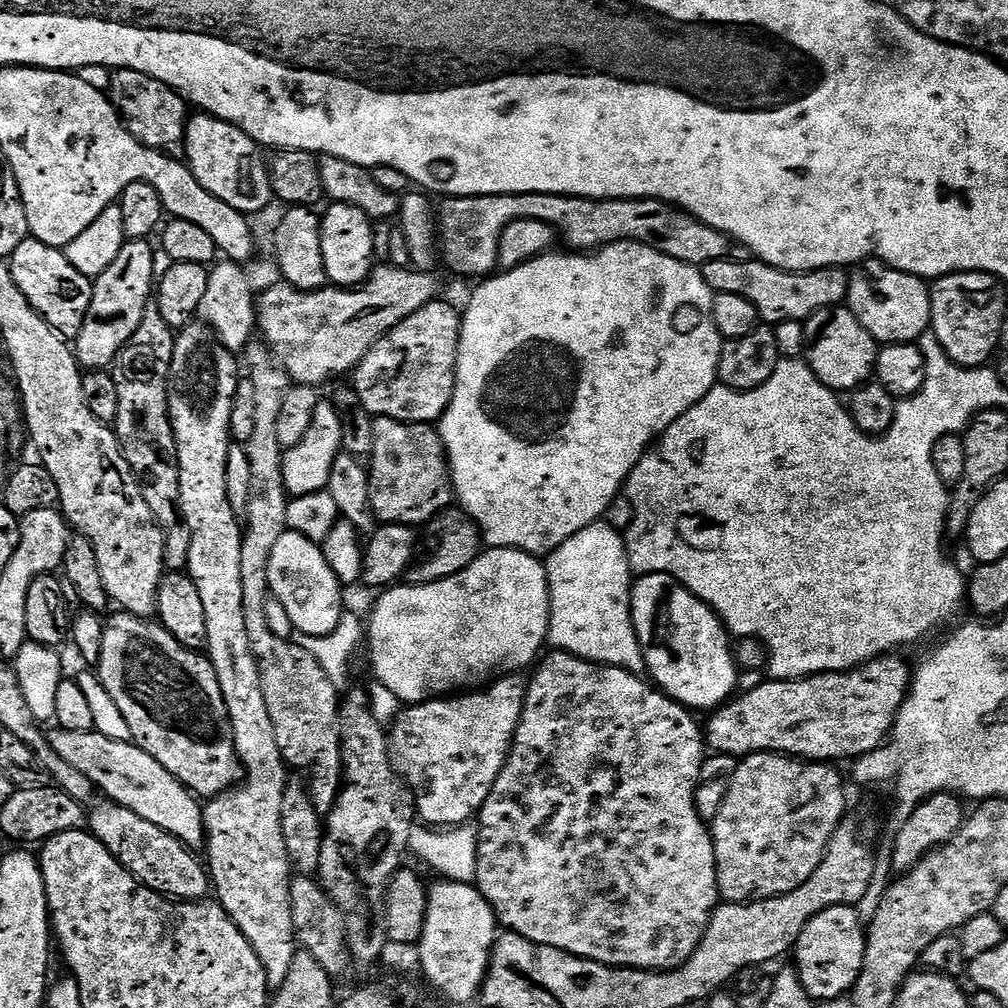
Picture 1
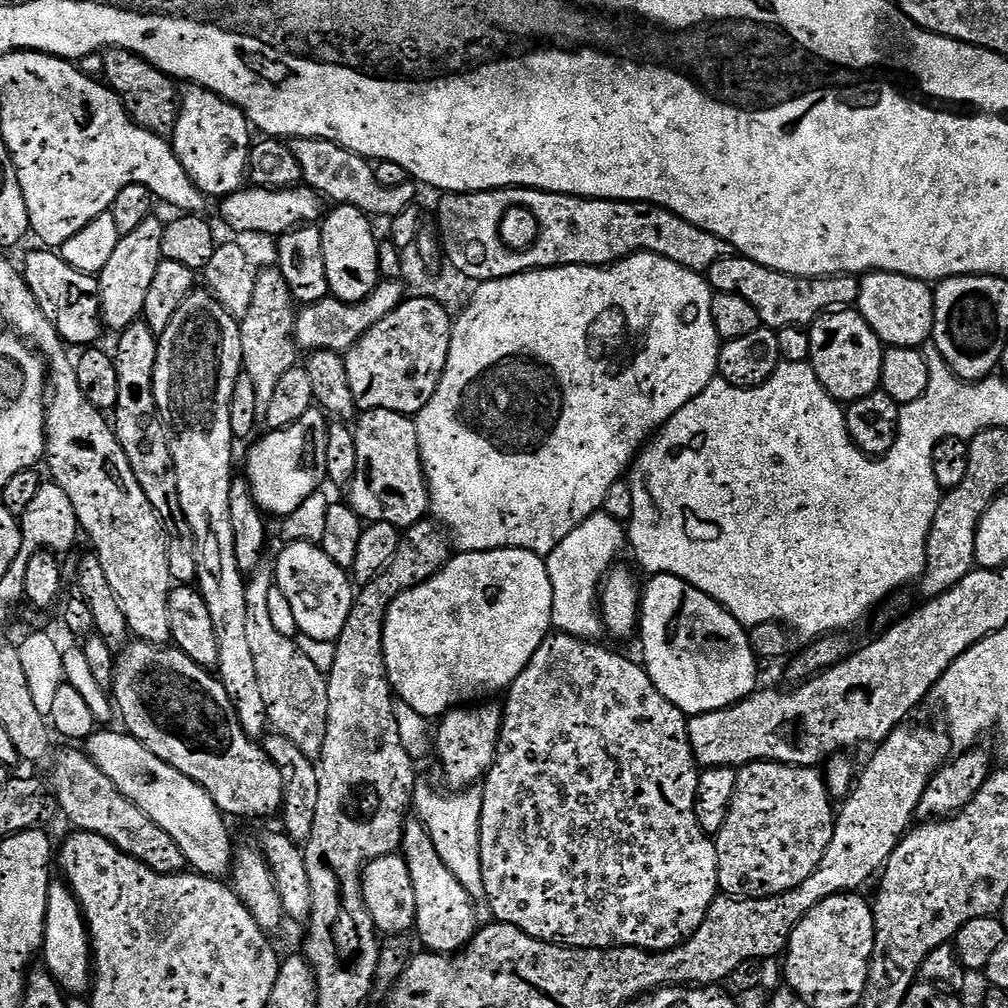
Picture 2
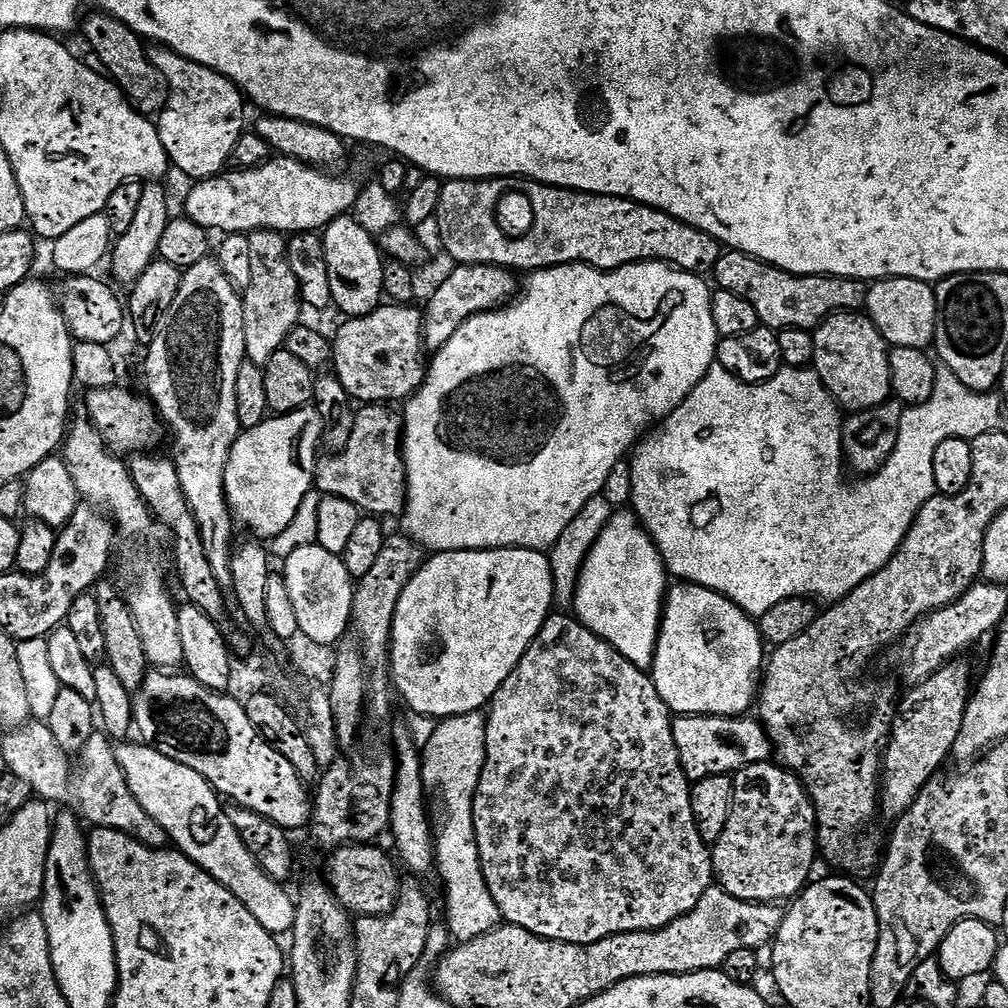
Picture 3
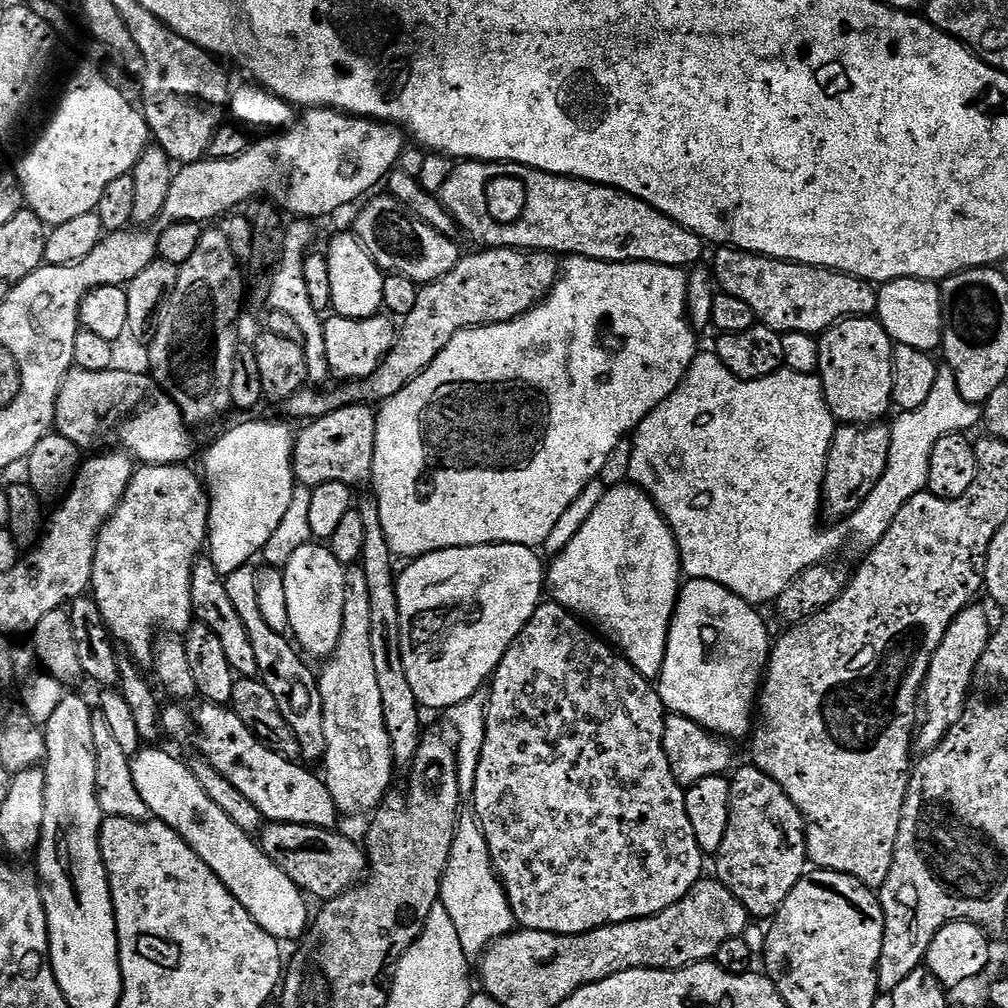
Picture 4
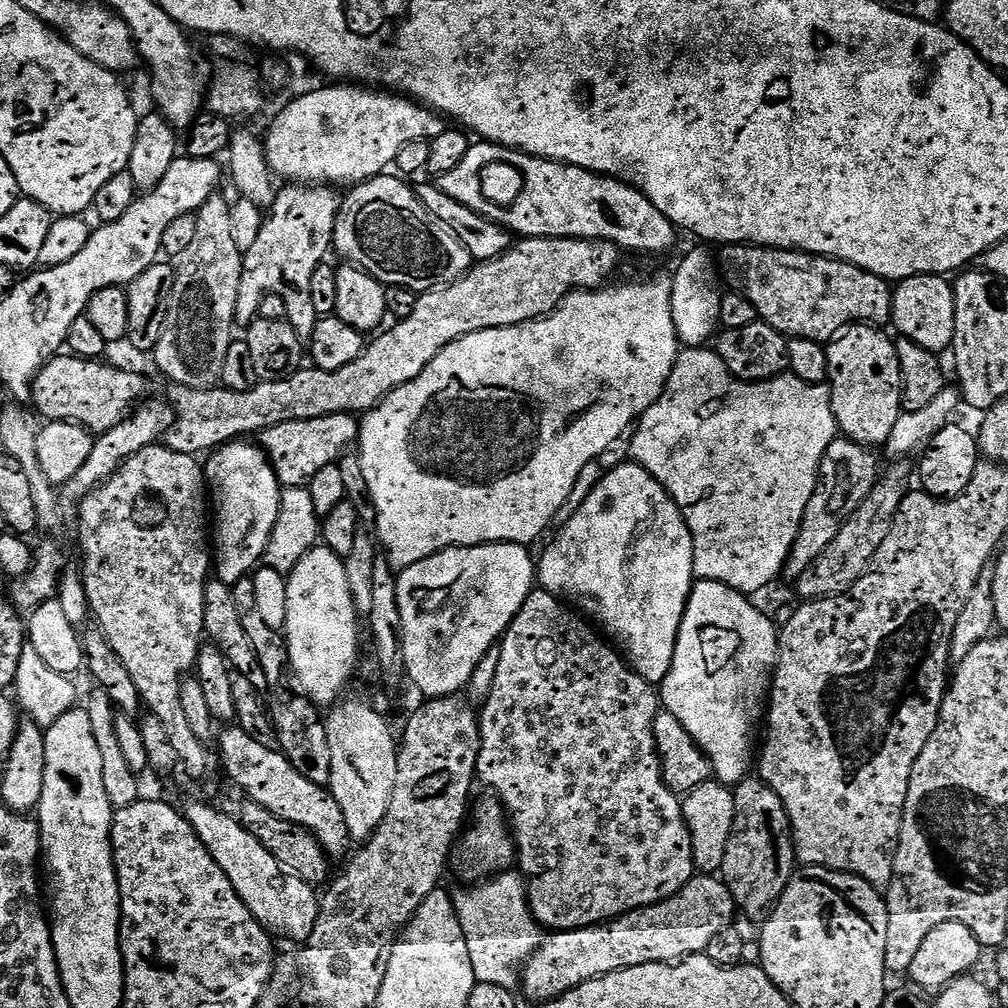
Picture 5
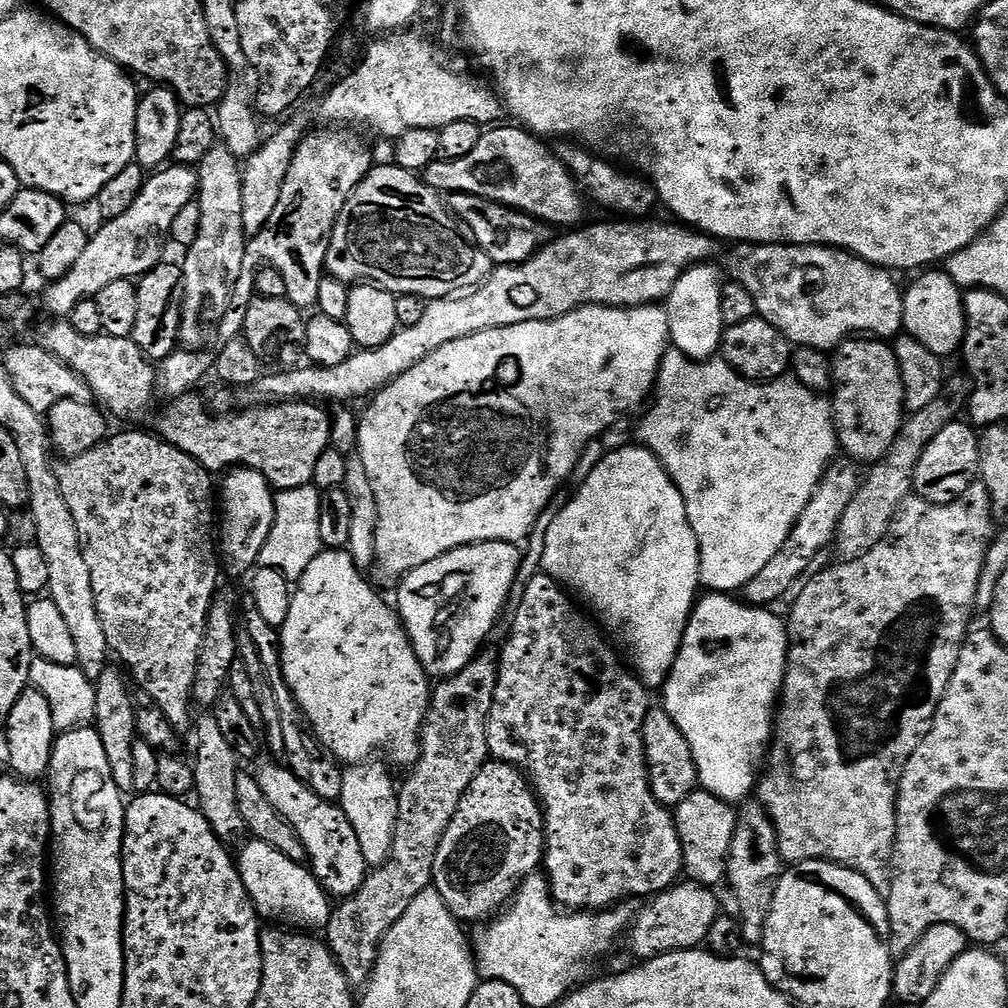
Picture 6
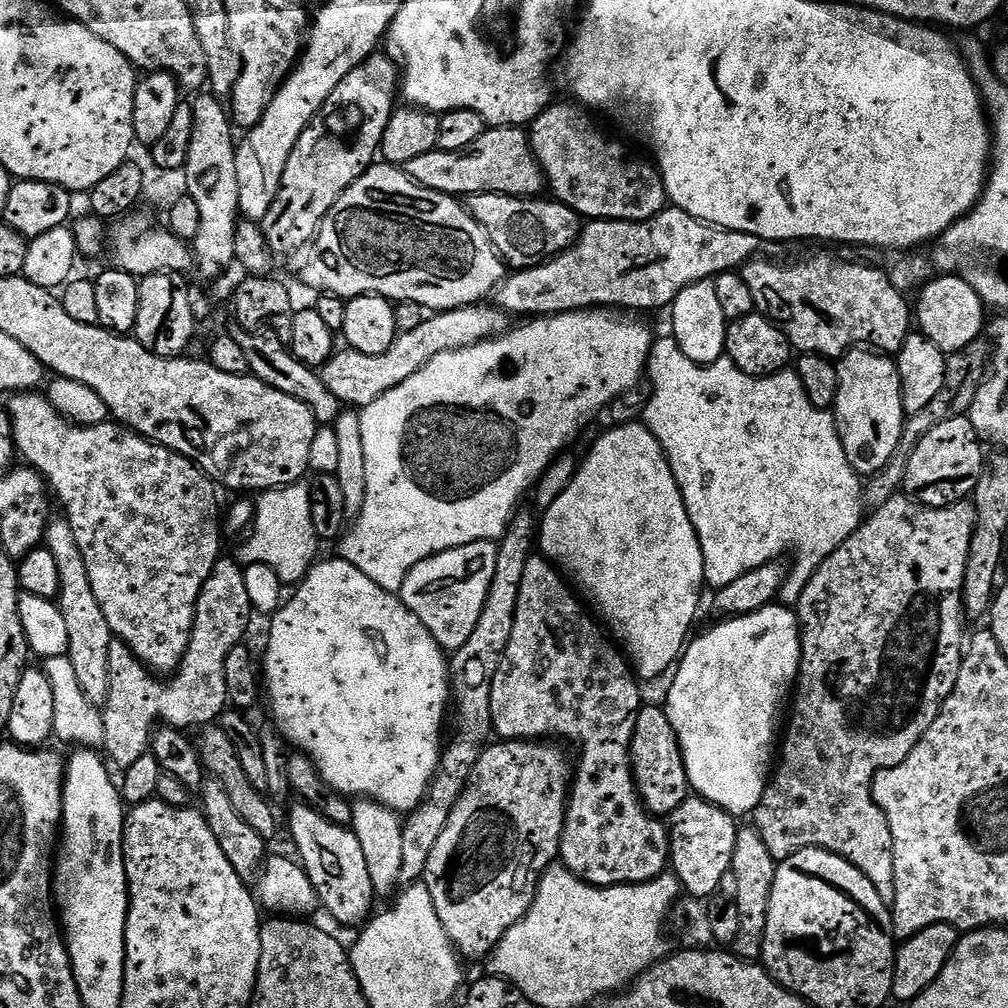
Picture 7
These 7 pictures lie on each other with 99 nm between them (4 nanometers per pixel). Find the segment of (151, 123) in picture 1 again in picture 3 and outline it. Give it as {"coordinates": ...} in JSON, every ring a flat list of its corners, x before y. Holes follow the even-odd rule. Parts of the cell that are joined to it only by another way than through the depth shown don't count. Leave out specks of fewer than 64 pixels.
{"coordinates":[[92,15,96,16,90,17,84,24,84,36,88,39,93,54,100,59,99,67,139,111,145,114,159,113,166,96,163,91,158,90,162,81,156,75,152,61,148,59,145,41,113,16]]}

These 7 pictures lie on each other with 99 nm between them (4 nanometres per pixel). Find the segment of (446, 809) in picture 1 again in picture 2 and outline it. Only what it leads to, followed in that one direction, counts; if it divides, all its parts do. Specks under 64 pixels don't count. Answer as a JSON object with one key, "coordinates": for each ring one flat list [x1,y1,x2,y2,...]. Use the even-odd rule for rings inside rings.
{"coordinates":[[476,702,471,706,453,708,444,713,440,724,434,728,434,752,440,755,440,764,444,767,447,787,463,790,483,781,496,758,496,746,500,737,500,727,504,713,499,703]]}

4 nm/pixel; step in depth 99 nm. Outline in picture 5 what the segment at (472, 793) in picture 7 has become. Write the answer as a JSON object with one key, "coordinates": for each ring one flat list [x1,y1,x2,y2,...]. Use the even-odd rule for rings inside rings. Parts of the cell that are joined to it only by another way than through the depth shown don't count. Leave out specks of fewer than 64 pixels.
{"coordinates":[[488,794,485,800,475,801,470,812,470,823,461,831,450,857,451,871,456,871,456,876,468,886,475,886,499,873,507,872,517,863,516,841,513,840,510,825,506,819,503,804,495,795]]}

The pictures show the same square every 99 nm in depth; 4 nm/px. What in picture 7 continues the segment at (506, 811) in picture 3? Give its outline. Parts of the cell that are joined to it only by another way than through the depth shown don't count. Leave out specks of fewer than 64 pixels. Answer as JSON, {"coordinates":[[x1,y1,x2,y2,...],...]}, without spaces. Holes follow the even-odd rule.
{"coordinates":[[533,554,528,559,526,570,522,573,522,586,518,586,518,610,514,614,514,634,510,634,510,642,506,646,504,657,498,666,498,674,494,674,494,686,490,694,492,730,500,740,534,740,537,742,543,741,545,738,555,738,557,741,569,740,570,743,576,744,577,750,580,751,580,761,578,759,575,761,572,786,568,794,568,813,564,816,564,833,560,839,559,863,566,865,579,880,593,884,596,888,650,882,666,871,670,861,668,859,668,830,665,821,653,816,645,809,640,795,636,793,636,779,632,777,632,739,636,729,636,715,642,707,639,688,641,685,638,683,629,661,622,655,621,649,605,635,601,625,591,615,588,617,584,613,583,607,585,608,585,605,577,599,573,589,566,583,565,577,561,575,551,560,544,559,540,554]]}

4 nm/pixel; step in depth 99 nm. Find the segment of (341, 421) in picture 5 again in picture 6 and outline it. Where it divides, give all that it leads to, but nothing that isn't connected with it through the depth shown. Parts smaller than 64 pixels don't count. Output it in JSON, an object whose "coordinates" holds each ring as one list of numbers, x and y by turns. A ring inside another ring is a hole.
{"coordinates":[[187,394,173,399,167,405,169,408,161,410,160,417,156,420,157,429,155,428,160,439,190,454,190,458,200,463,209,474,224,474,234,468,252,468,258,474,262,474,262,478,266,478,276,490,297,488,312,483,314,466,332,443,332,419,327,411,323,412,319,408,319,403,285,400,244,406,241,407,241,412,224,412,221,416,211,416,204,409,203,402,194,395,196,394]]}

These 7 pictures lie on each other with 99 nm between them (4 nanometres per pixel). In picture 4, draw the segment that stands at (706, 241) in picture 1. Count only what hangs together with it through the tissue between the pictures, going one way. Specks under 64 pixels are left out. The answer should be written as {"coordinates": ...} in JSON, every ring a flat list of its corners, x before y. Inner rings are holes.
{"coordinates":[[466,160,453,167,446,186,438,193,446,210,477,240,477,245,488,248,519,248,529,252,550,252,561,257,585,256,591,260,607,260,609,264,629,262,647,262,661,264,671,268,691,269,699,265,704,256,706,241,689,228,683,228,654,206,620,192,617,188,608,188,605,184,591,184,585,180,574,180,571,176,555,176,542,170,527,168,521,164,487,164,485,160],[498,184,514,184,524,192,518,222,503,224,497,213,492,213,492,196,488,192,495,190]]}

